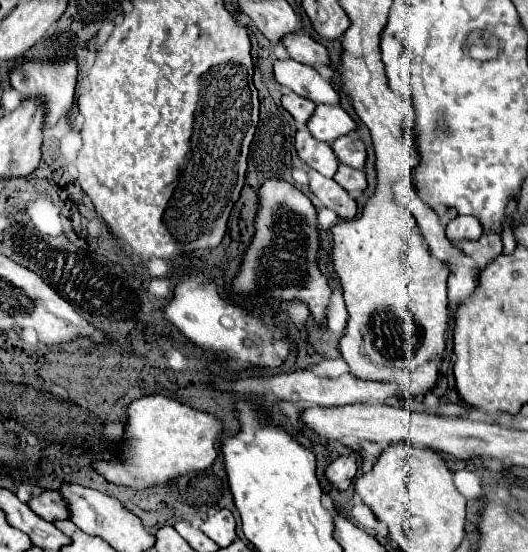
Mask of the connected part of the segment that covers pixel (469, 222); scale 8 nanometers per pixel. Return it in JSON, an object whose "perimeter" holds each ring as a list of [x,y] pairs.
{"perimeter":[[[457,215],[449,227],[447,227],[447,239],[449,241],[461,241],[461,239],[479,239],[483,233],[483,227],[479,225],[479,219],[473,215]]]}

